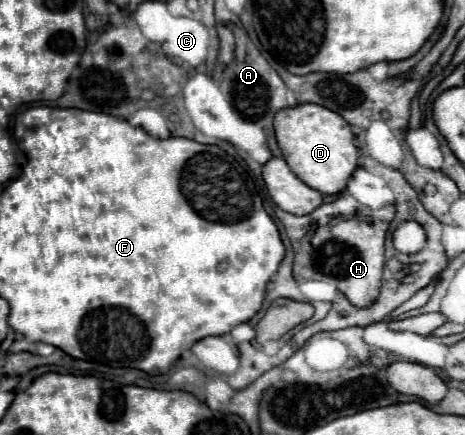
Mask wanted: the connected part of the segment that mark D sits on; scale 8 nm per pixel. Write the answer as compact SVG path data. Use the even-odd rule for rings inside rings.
M297 104L275 114L275 136L291 170L311 188L321 194L337 194L345 188L347 178L357 168L359 150L353 144L355 136L345 118L319 104Z

